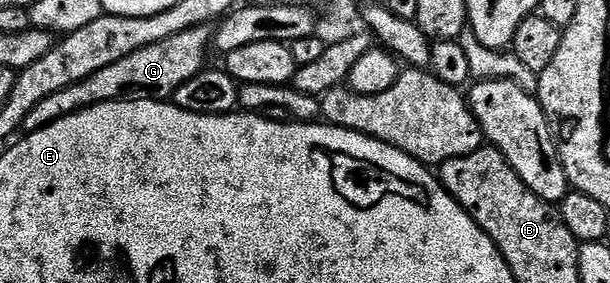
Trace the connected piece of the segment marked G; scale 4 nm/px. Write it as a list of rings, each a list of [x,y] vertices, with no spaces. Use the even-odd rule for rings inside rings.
[[[209,25],[192,27],[163,41],[155,41],[155,45],[143,45],[143,49],[127,53],[127,57],[99,69],[99,73],[91,73],[91,77],[83,77],[83,81],[75,81],[75,85],[67,85],[67,89],[51,93],[51,97],[43,97],[43,101],[39,101],[39,105],[35,105],[31,113],[27,113],[24,130],[38,131],[63,117],[100,103],[120,103],[122,99],[172,100],[175,89],[179,89],[183,81],[191,81],[191,77],[206,70],[205,54],[211,51],[214,34],[214,28]]]

